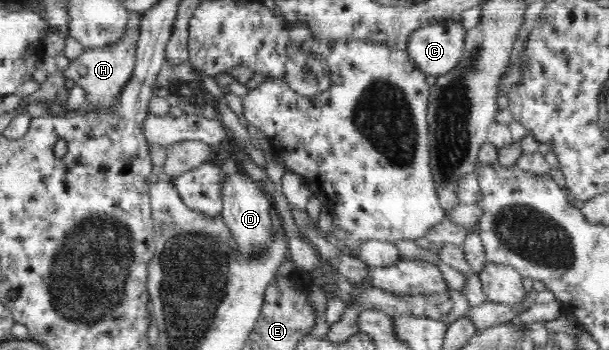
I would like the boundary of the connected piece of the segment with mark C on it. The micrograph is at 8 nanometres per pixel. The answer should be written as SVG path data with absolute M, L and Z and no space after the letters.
M437 22L413 32L404 49L417 69L442 76L457 65L464 52L467 31L461 22Z

